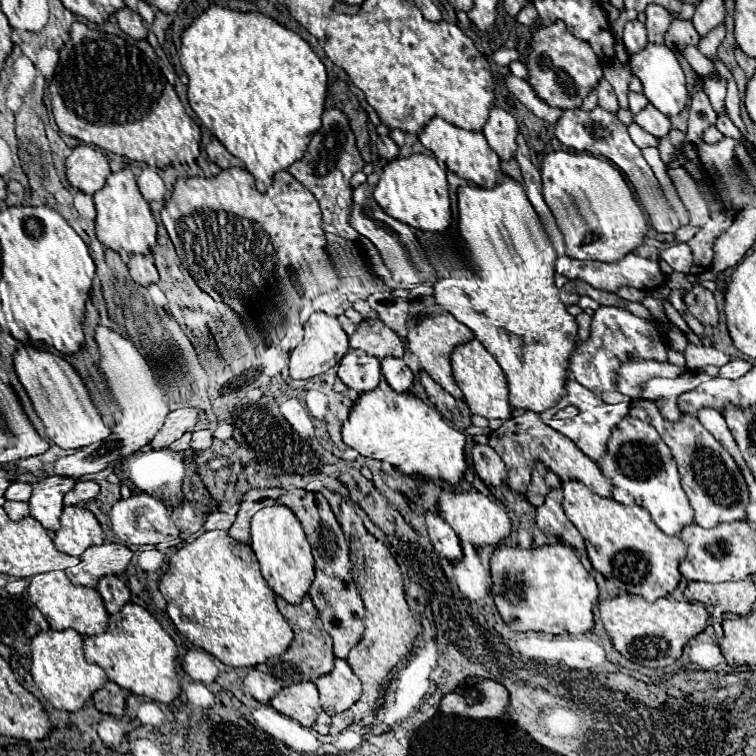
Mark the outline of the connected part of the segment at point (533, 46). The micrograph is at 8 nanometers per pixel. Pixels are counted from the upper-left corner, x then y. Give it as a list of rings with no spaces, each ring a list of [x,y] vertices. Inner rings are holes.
[[[562,20],[534,30],[530,38],[530,52],[526,54],[524,64],[530,74],[528,84],[534,88],[536,96],[548,106],[562,110],[580,108],[582,100],[602,78],[602,66],[592,48],[586,42],[574,38]]]

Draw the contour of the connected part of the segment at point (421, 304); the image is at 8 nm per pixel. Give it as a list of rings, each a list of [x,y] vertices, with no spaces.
[[[424,296],[418,300],[410,302],[410,312],[408,312],[408,346],[410,350],[418,356],[420,366],[452,396],[462,398],[460,388],[456,386],[454,378],[452,378],[452,368],[450,368],[450,354],[456,346],[466,344],[474,338],[472,330],[464,324],[460,324],[450,312],[446,312],[444,308],[440,308],[440,304],[436,304],[434,296]]]

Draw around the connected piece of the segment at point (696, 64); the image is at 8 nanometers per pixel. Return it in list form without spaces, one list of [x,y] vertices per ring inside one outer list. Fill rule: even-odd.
[[[686,46],[682,56],[690,62],[690,66],[702,76],[702,78],[708,78],[710,72],[712,72],[712,62],[696,48],[696,46]]]

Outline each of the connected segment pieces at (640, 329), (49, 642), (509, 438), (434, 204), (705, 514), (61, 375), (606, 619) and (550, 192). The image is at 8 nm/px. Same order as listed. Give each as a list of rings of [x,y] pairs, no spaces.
[[[600,306],[598,312],[592,316],[590,336],[588,340],[580,342],[570,358],[570,370],[574,374],[574,380],[580,382],[584,388],[592,390],[598,398],[602,398],[608,404],[616,402],[630,402],[628,396],[620,394],[616,388],[616,376],[612,372],[628,358],[640,358],[640,360],[666,360],[666,344],[662,342],[662,336],[658,328],[644,318],[638,318],[630,314],[624,308],[616,306]]]
[[[46,630],[38,632],[30,642],[30,674],[38,684],[44,698],[56,708],[66,712],[76,712],[92,698],[96,690],[106,684],[106,674],[98,664],[88,664],[82,654],[82,636],[76,630]]]
[[[524,412],[522,416],[506,420],[498,430],[494,430],[490,434],[488,444],[500,454],[500,458],[506,464],[506,468],[508,468],[508,486],[510,486],[512,492],[524,494],[528,484],[530,484],[530,474],[534,470],[534,464],[542,462],[562,482],[578,480],[578,482],[586,484],[598,496],[610,496],[612,494],[612,482],[600,472],[598,464],[592,462],[570,438],[566,438],[564,434],[560,434],[560,432],[552,430],[550,426],[546,426],[536,412]]]
[[[412,154],[408,158],[400,156],[382,168],[380,180],[374,188],[374,200],[388,216],[412,228],[444,232],[452,218],[446,177],[446,171],[438,166],[438,162],[432,156],[426,154]]]
[[[642,398],[630,402],[630,416],[652,424],[672,450],[678,462],[682,488],[690,500],[690,506],[694,508],[694,522],[698,526],[714,528],[716,524],[722,522],[744,520],[744,508],[748,502],[748,486],[744,482],[744,476],[736,462],[732,460],[732,456],[722,448],[722,444],[706,428],[700,428],[696,416],[686,414],[676,424],[668,424],[666,420],[662,420],[656,406],[650,400]]]
[[[33,345],[18,346],[14,354],[14,368],[19,381],[25,388],[33,408],[46,426],[50,440],[60,448],[82,448],[94,442],[102,442],[108,438],[110,428],[104,426],[98,410],[90,402],[88,390],[78,376],[78,372],[60,356],[38,350]]]
[[[622,592],[616,598],[600,602],[600,620],[602,620],[602,624],[604,624],[606,632],[608,632],[614,648],[626,660],[636,662],[640,666],[648,666],[648,668],[664,668],[664,666],[672,666],[682,656],[684,646],[694,636],[698,636],[700,632],[704,632],[704,628],[708,624],[708,612],[698,602],[678,602],[678,600],[668,600],[668,598],[658,598],[656,602],[648,602],[642,596]]]
[[[550,152],[544,156],[542,166],[542,184],[544,184],[544,200],[548,208],[554,212],[558,228],[566,240],[566,254],[576,260],[600,260],[600,262],[616,262],[630,254],[634,248],[642,244],[646,236],[646,220],[640,206],[634,202],[634,196],[624,182],[622,174],[606,160],[578,154],[578,152]]]

